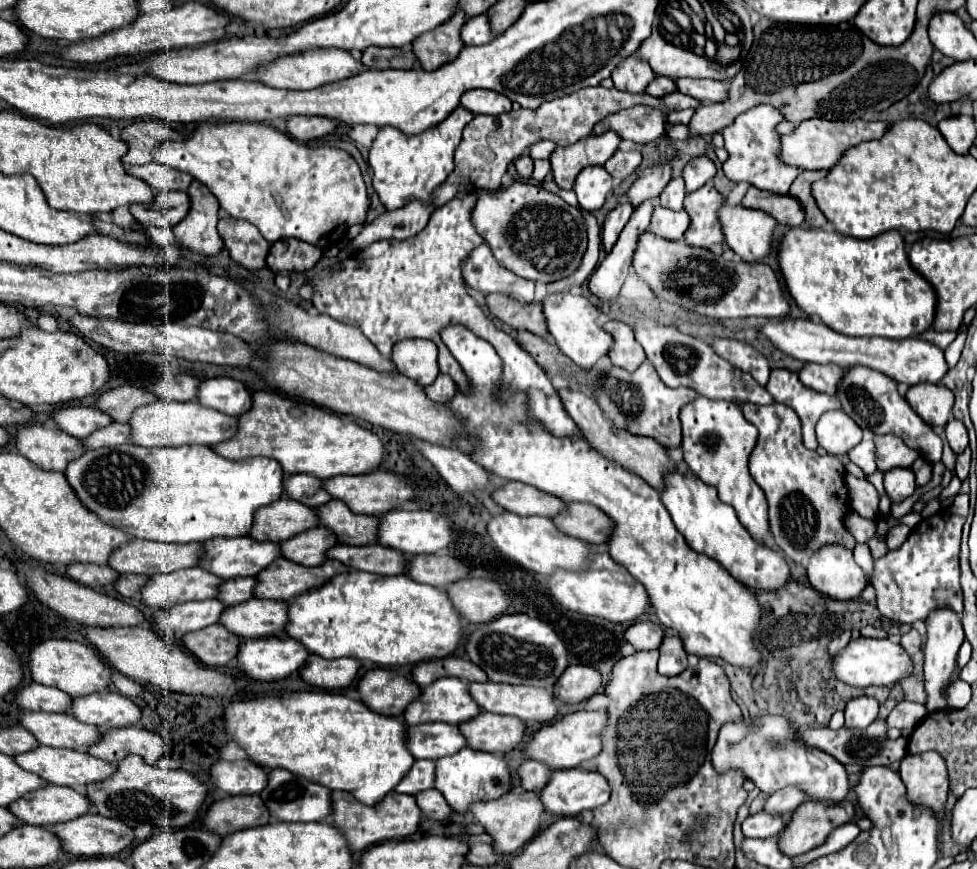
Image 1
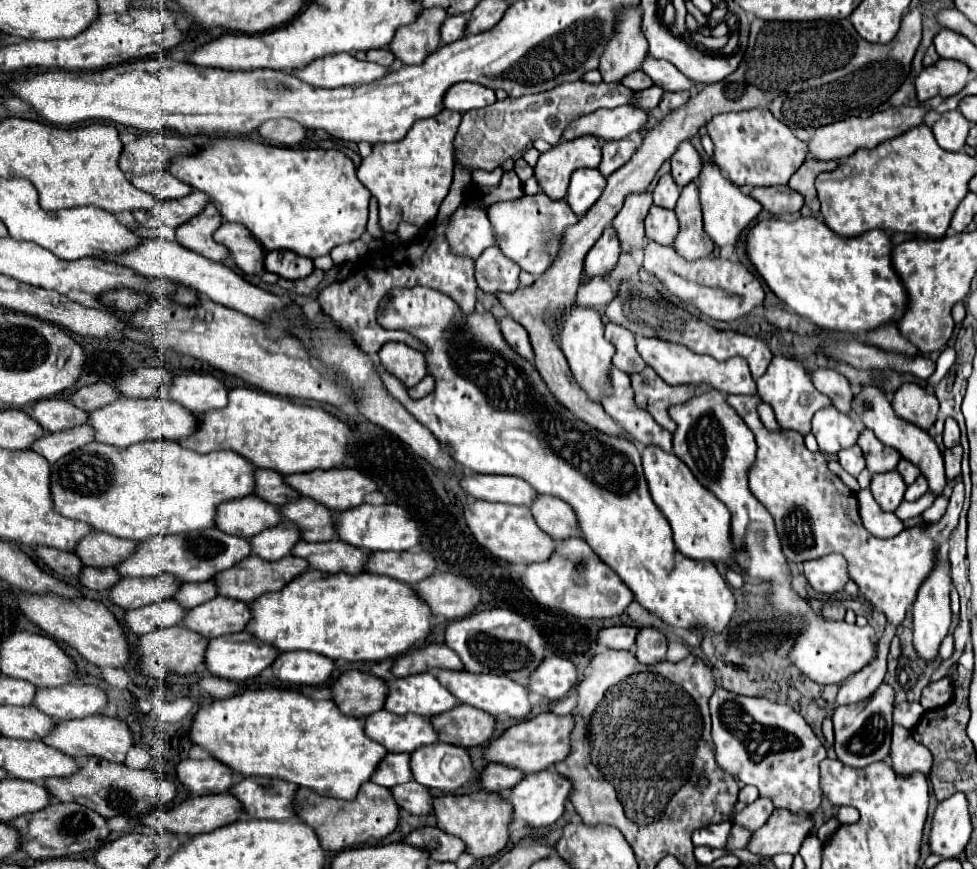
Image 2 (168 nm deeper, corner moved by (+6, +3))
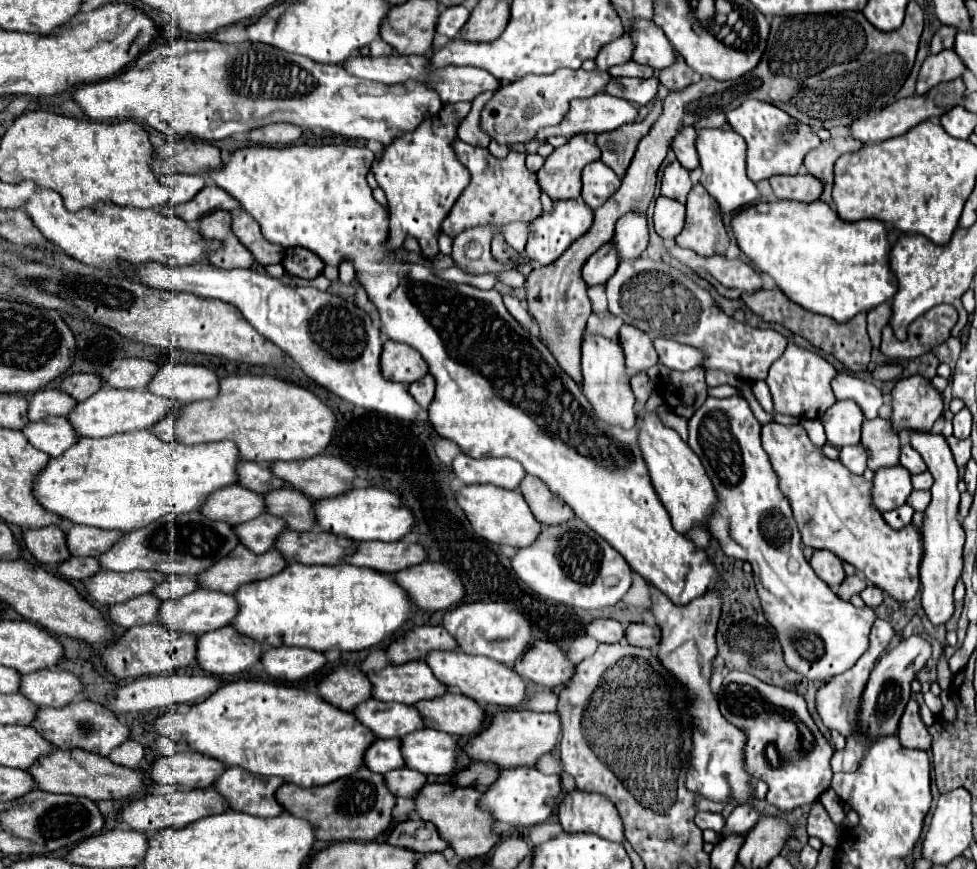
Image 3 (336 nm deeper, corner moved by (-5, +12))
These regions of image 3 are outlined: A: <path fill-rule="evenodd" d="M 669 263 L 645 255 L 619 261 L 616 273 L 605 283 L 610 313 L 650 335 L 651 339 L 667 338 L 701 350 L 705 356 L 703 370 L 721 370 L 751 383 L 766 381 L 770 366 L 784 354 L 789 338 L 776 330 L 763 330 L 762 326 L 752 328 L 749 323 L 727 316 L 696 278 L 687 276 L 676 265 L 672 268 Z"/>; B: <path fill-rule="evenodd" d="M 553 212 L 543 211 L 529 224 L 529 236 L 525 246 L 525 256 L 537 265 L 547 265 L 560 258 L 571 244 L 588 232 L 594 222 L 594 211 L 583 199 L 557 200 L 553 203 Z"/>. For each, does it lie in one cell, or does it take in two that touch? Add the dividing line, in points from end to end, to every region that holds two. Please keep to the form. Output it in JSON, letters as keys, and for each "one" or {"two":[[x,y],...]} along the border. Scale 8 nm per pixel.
{"A":"one","B":"one"}

